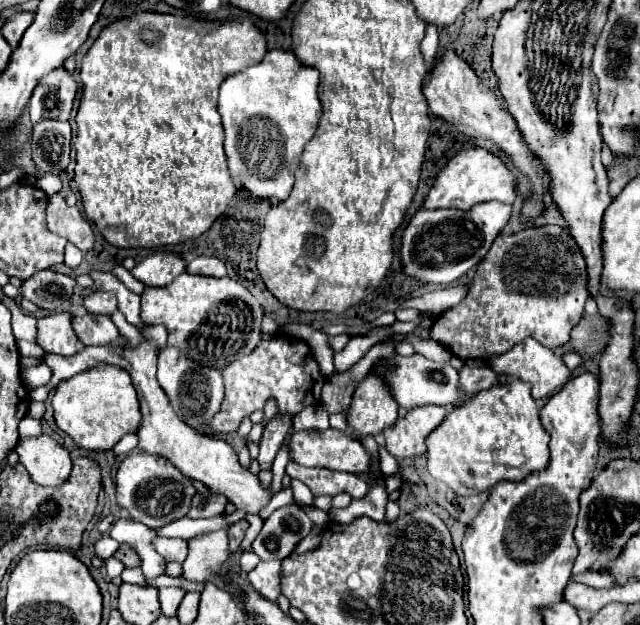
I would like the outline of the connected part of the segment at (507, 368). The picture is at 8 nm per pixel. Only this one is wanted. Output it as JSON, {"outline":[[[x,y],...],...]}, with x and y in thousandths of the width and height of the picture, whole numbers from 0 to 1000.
{"outline":[[[838,542],[816,546],[816,549],[809,549],[806,555],[800,555],[797,562],[791,562],[784,568],[772,568],[772,571],[759,574],[759,584],[766,590],[772,590],[775,597],[803,600],[813,610],[828,613],[831,616],[831,635],[834,638],[847,638],[847,635],[856,635],[856,632],[869,629],[891,606],[891,590],[878,581],[878,571],[872,571],[859,558],[847,555]]]}

